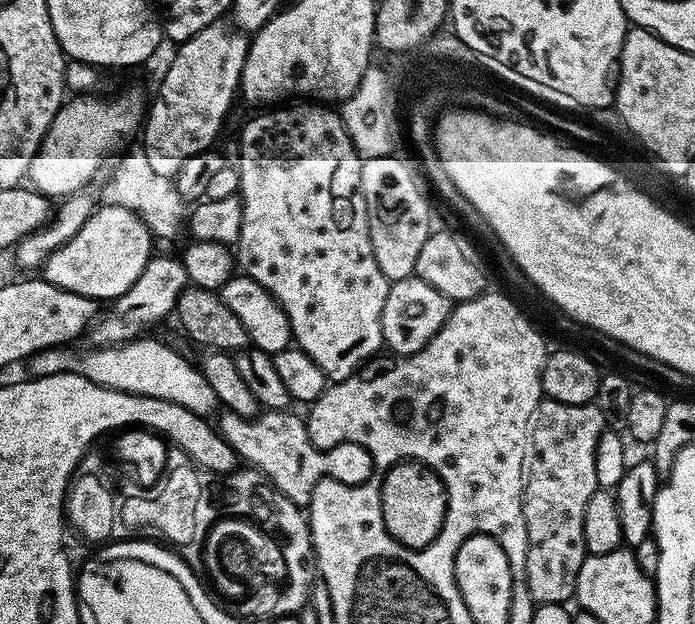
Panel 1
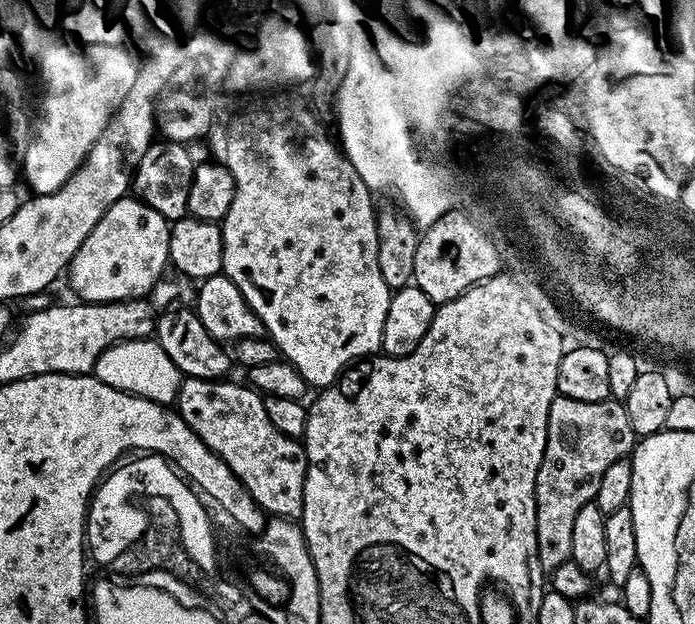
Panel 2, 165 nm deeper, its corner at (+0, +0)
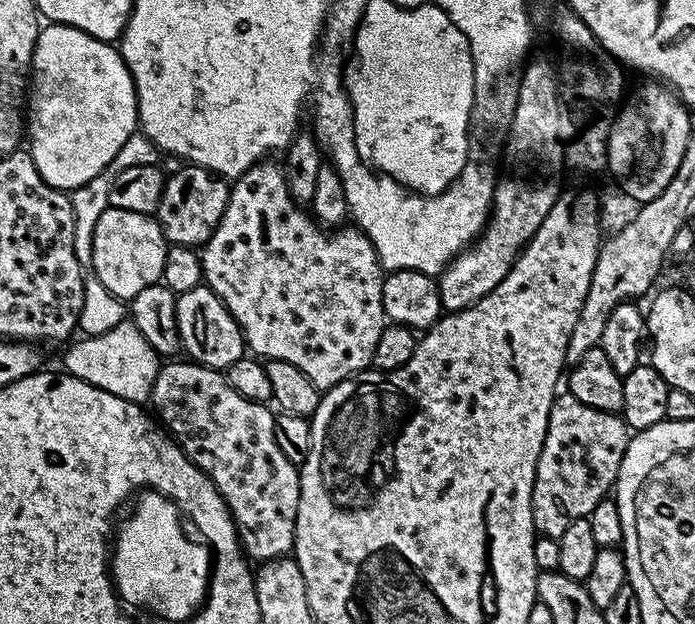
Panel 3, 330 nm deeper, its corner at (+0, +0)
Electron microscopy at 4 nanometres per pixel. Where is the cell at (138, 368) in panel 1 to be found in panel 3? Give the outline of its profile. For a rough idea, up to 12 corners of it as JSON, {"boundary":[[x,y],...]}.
{"boundary":[[131,319],[67,345],[63,364],[143,405],[162,360]]}

